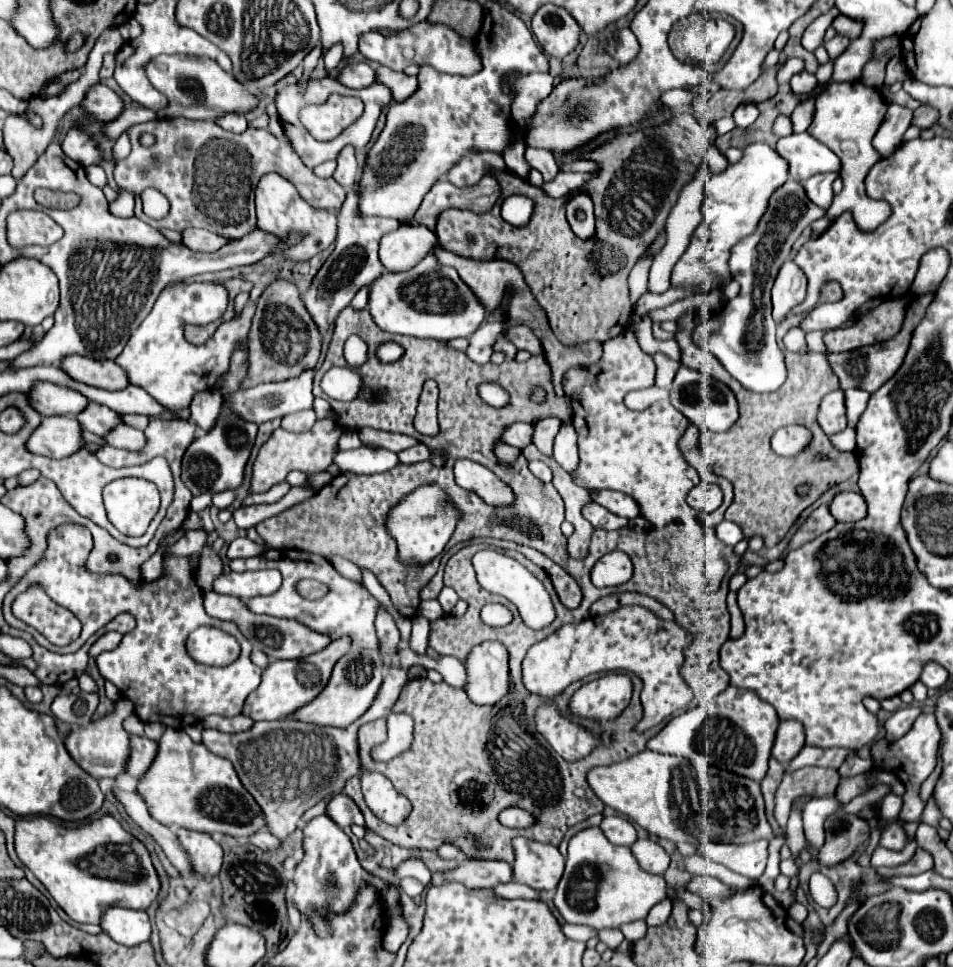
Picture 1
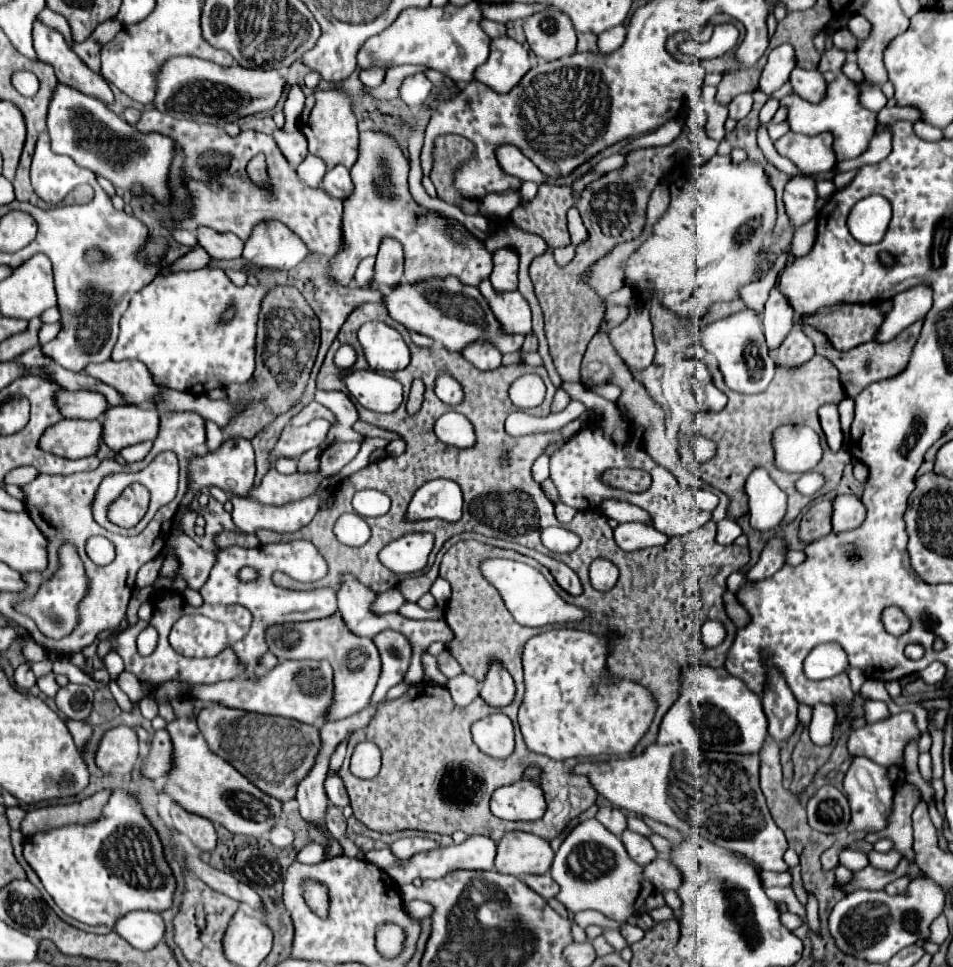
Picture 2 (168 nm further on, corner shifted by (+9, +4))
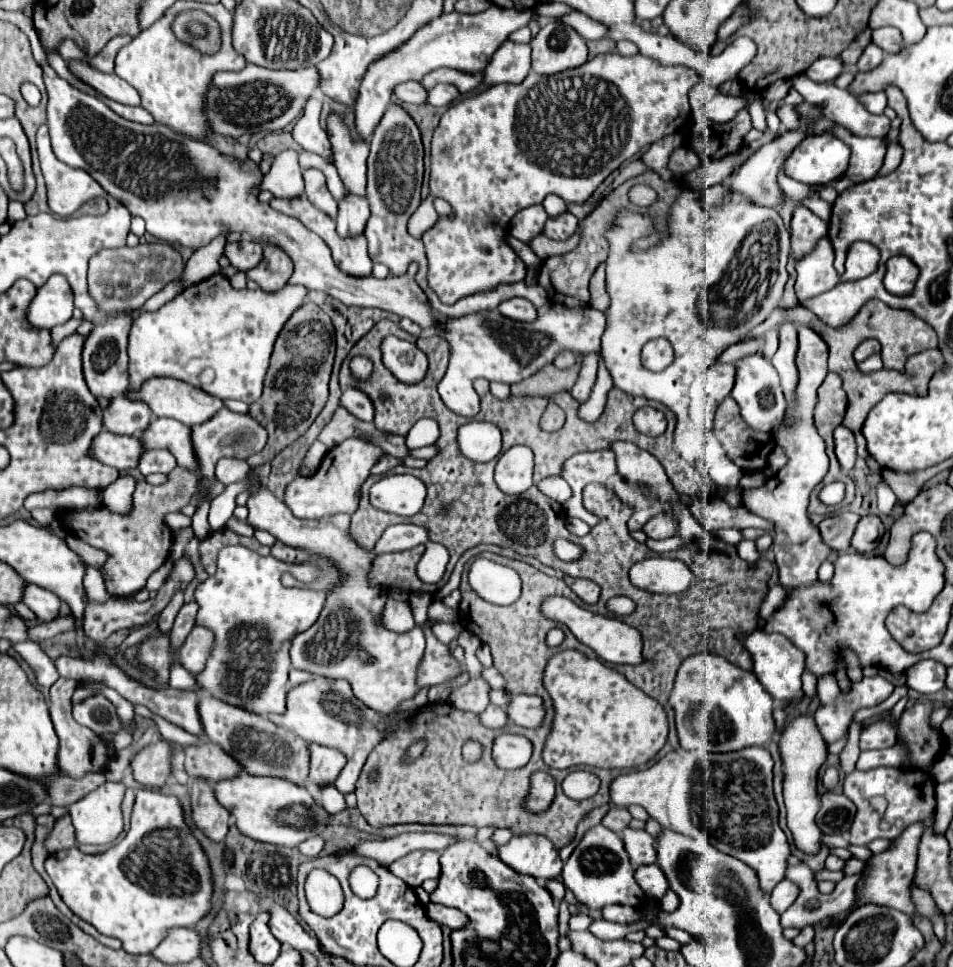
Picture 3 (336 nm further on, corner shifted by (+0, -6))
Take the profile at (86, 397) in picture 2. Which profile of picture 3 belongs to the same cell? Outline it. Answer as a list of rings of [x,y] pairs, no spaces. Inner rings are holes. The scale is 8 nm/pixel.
[[[116,397],[104,411],[106,431],[116,435],[142,435],[152,421],[154,415],[150,407],[138,399]]]

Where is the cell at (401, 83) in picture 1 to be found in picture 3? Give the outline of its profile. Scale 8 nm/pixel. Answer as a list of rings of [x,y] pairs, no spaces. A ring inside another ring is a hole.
[[[436,85],[434,89],[428,91],[428,103],[436,105],[436,107],[450,105],[458,97],[460,97],[460,91],[454,85]]]

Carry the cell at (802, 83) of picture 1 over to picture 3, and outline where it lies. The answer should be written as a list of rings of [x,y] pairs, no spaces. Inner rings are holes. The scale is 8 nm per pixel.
[[[806,75],[794,77],[792,83],[794,83],[794,89],[804,97],[804,101],[808,101],[812,105],[824,105],[826,117],[832,123],[836,123],[840,127],[846,127],[850,133],[854,133],[858,137],[886,137],[888,135],[890,119],[886,115],[872,115],[870,111],[864,109],[864,105],[858,101],[858,97],[850,95],[848,91],[838,89],[838,87],[834,87],[830,83],[814,83]]]

